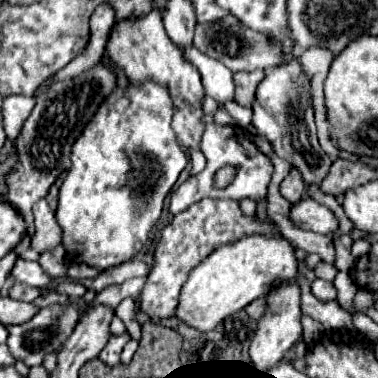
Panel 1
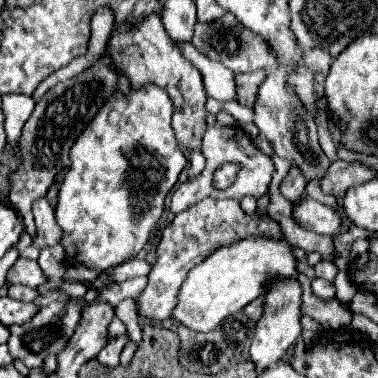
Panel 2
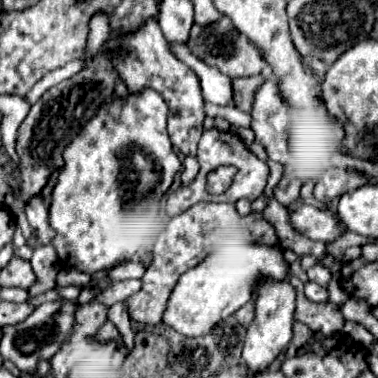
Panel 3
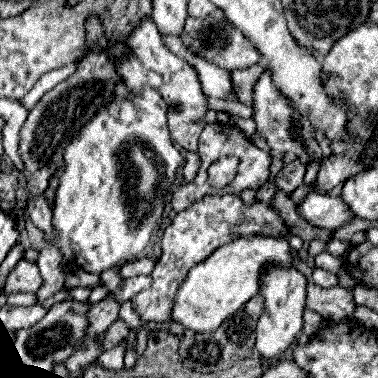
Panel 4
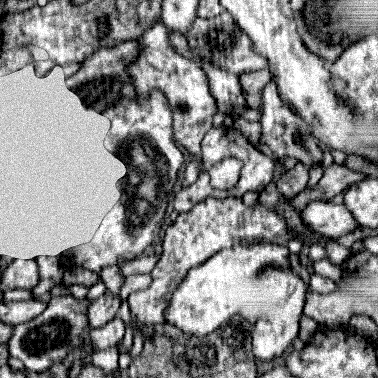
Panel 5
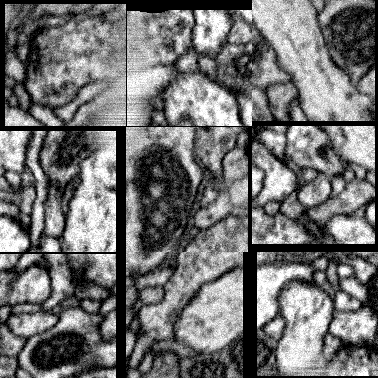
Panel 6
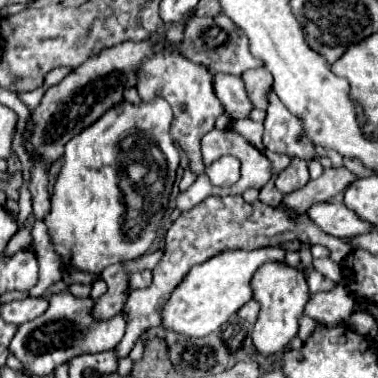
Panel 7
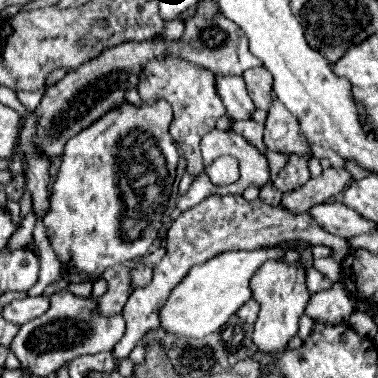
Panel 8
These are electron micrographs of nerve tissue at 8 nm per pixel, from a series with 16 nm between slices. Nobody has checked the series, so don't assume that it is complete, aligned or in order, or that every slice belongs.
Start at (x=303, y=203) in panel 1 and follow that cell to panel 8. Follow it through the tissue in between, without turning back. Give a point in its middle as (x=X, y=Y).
(x=342, y=222)

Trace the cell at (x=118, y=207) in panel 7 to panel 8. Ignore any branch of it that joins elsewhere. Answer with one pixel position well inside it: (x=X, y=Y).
(x=87, y=226)

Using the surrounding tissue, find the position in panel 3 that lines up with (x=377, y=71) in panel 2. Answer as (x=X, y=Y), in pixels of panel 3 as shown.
(x=373, y=78)

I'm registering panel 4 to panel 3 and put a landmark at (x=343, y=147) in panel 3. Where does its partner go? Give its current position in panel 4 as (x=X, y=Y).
(x=344, y=133)

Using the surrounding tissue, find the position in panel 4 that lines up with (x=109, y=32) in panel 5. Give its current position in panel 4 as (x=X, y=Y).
(x=101, y=34)

